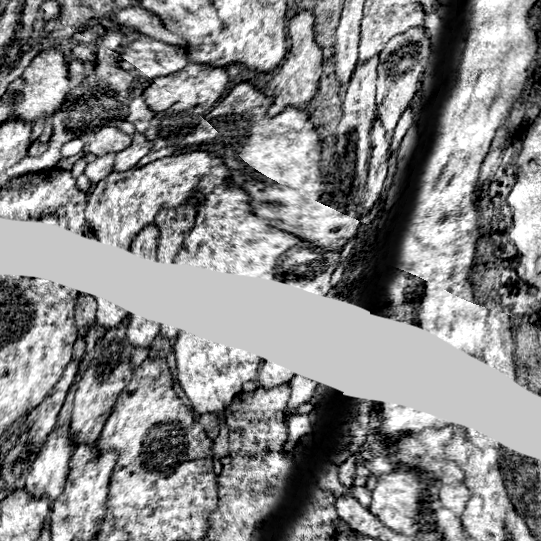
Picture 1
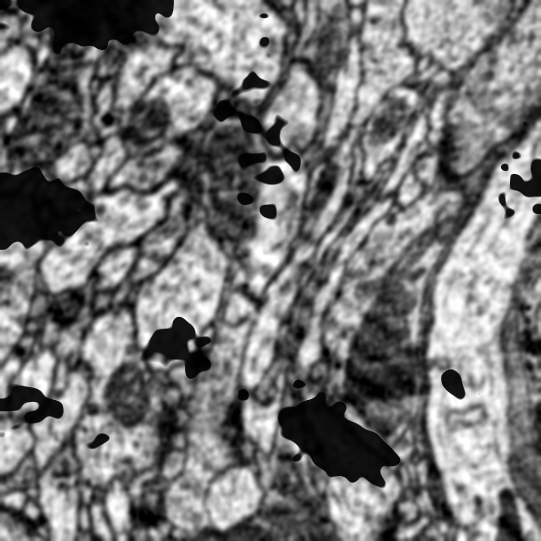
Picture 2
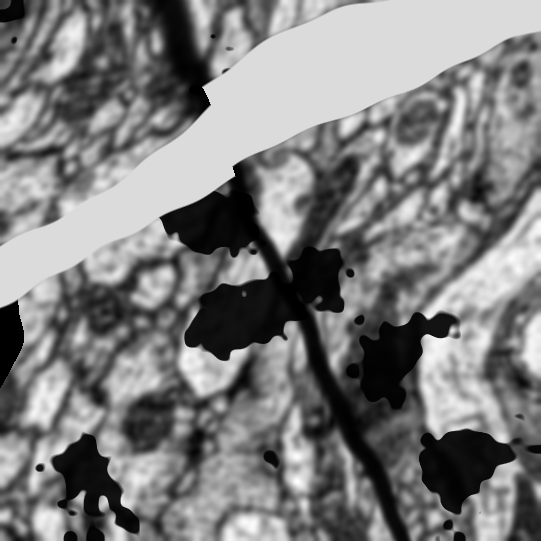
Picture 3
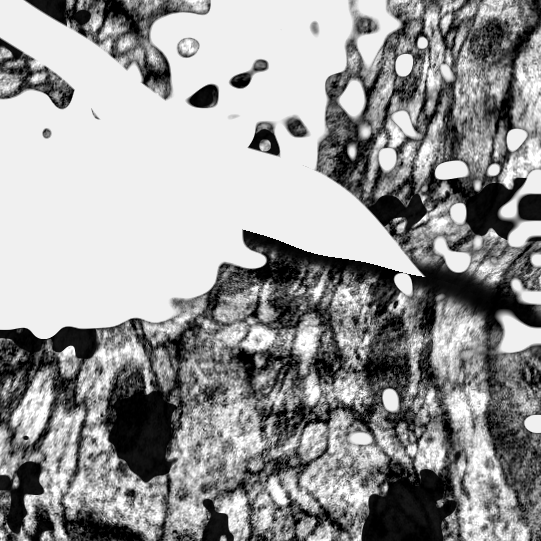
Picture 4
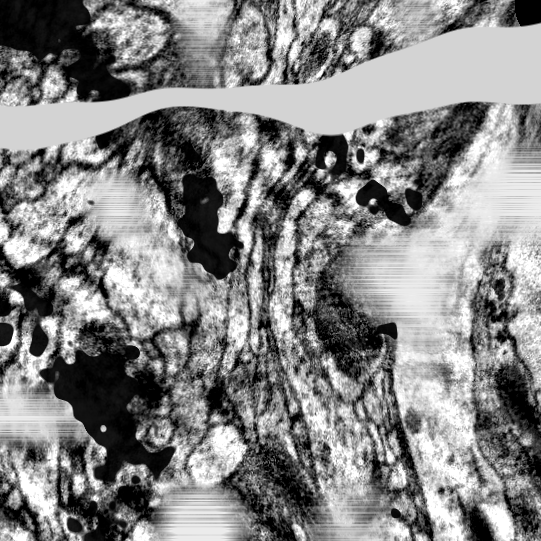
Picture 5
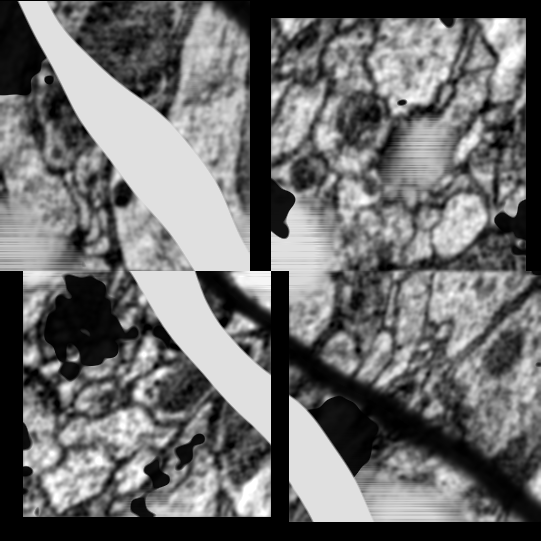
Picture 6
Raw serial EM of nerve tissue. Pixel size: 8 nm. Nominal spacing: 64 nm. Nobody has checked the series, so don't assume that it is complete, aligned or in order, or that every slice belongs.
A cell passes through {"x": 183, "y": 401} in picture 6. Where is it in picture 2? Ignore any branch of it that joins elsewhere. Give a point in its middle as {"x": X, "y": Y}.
{"x": 144, "y": 173}

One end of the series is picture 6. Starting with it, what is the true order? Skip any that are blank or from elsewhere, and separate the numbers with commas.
6, 5, 2, 3, 1, 4

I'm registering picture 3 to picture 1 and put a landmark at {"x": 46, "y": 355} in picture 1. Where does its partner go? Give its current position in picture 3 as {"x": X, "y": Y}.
{"x": 28, "y": 307}

